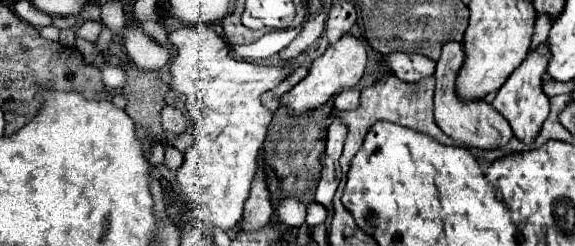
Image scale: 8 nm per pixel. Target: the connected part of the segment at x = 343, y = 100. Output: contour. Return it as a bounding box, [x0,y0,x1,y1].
[334,89,360,111]

